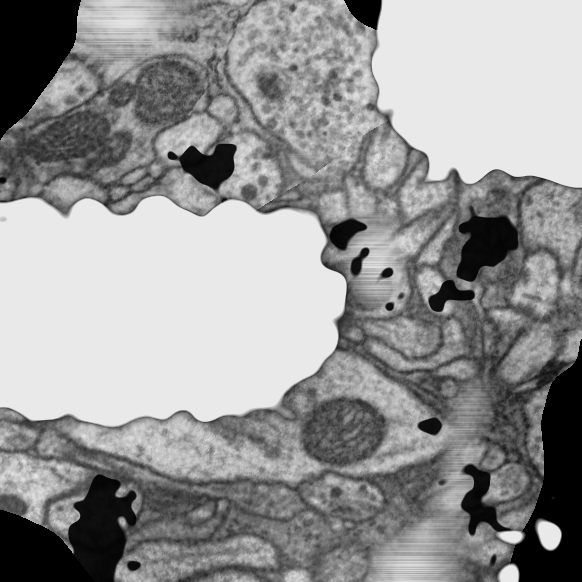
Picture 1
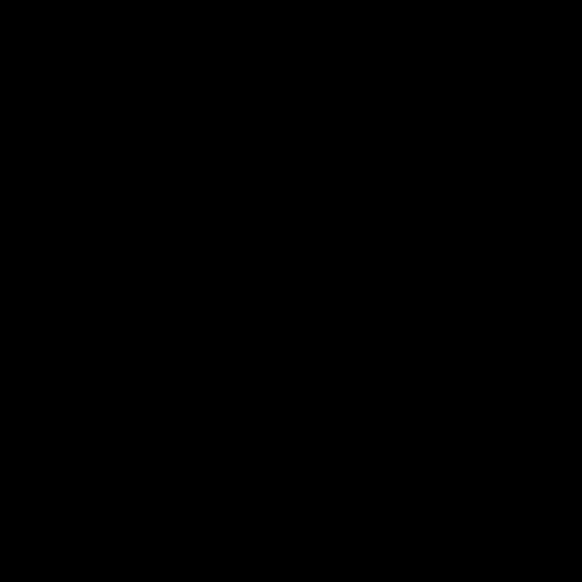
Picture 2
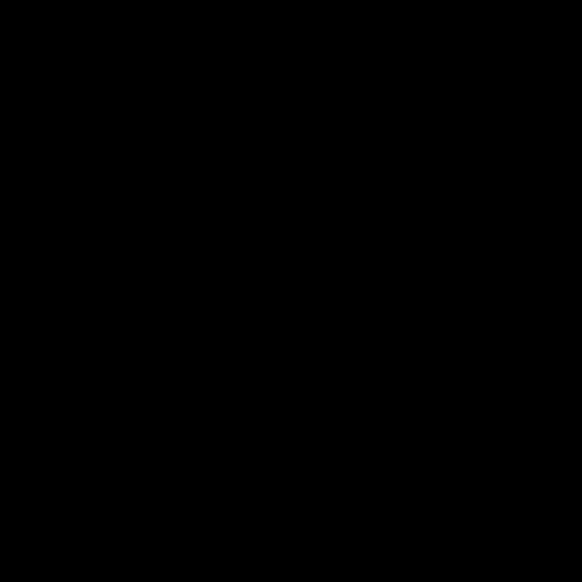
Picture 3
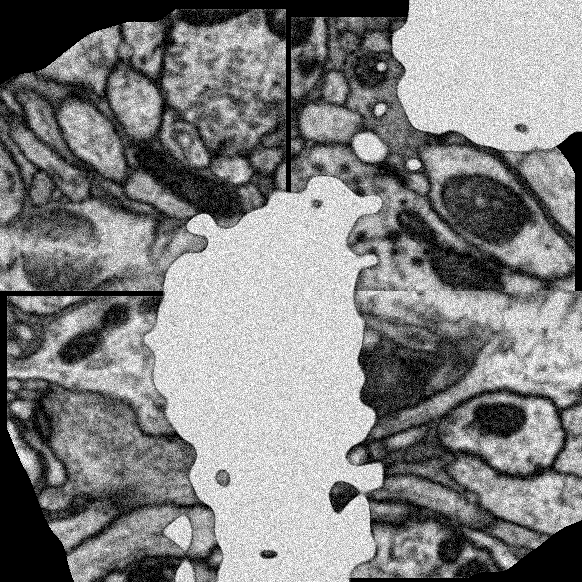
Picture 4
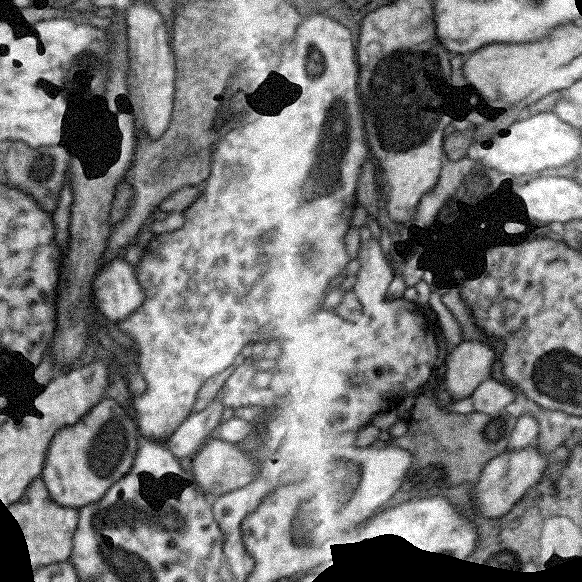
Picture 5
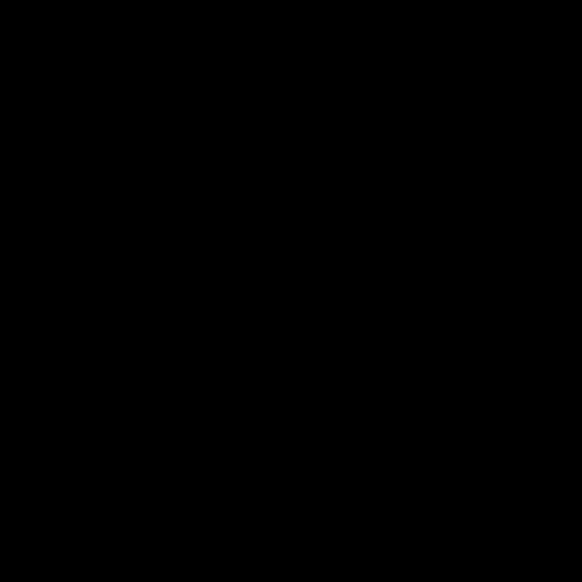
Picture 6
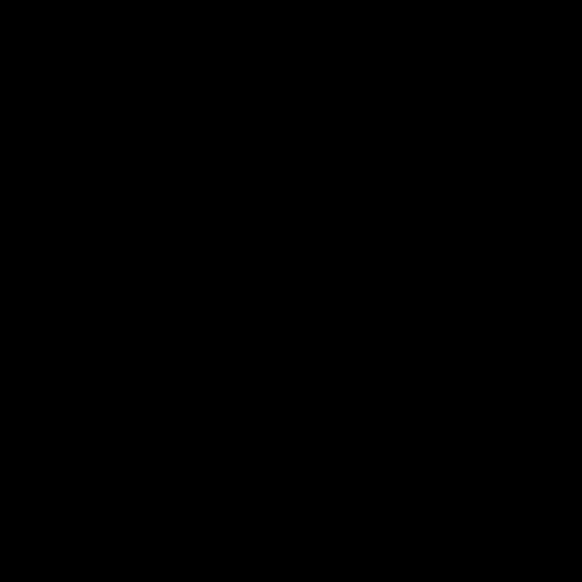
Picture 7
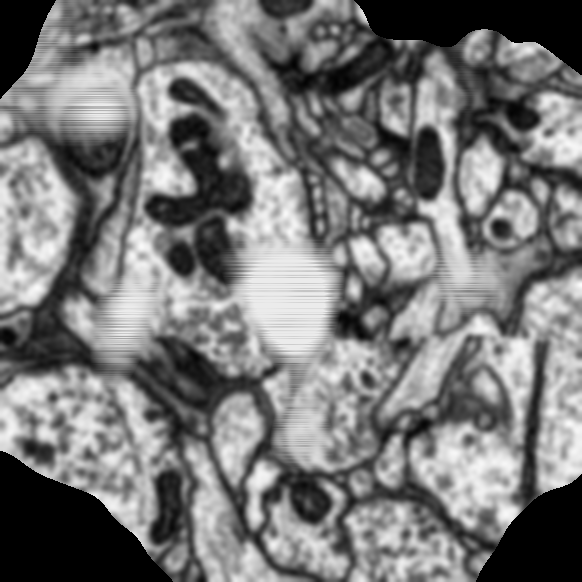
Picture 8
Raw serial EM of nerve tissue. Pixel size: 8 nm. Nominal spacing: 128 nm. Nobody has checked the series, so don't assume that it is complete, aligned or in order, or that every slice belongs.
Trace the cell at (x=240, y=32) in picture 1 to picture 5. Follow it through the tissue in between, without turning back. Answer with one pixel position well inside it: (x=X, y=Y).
(x=577, y=341)

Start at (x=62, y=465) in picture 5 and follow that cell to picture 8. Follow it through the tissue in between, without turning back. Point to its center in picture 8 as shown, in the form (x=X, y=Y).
(x=303, y=534)

